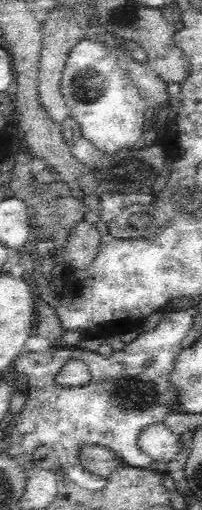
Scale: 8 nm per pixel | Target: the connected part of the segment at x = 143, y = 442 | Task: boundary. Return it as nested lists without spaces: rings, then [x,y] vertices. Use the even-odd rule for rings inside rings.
[[[160,421],[144,429],[138,445],[140,450],[153,460],[168,463],[180,453],[182,440],[180,434],[174,433],[163,421]]]

